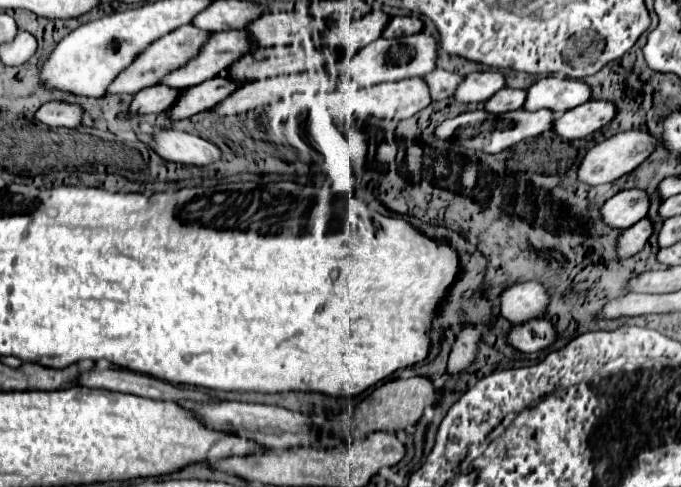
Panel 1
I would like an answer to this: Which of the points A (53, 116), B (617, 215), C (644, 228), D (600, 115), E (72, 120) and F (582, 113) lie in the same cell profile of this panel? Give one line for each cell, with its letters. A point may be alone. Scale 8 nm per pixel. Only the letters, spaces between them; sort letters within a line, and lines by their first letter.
A E
B
C
D F

